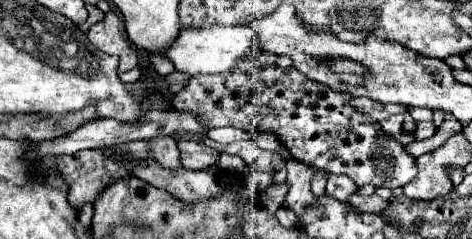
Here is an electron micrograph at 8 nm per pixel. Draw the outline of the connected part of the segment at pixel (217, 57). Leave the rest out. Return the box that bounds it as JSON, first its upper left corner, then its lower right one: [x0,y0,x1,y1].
[166,25,254,75]

